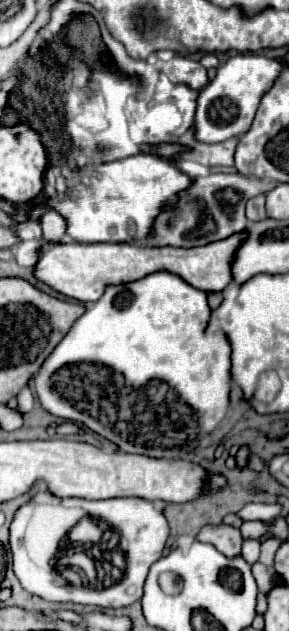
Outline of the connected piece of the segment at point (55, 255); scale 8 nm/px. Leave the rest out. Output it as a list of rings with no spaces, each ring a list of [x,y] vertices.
[[[240,231],[222,241],[214,241],[202,247],[176,249],[176,247],[142,247],[128,243],[48,243],[42,249],[40,261],[36,265],[36,277],[58,293],[78,299],[82,303],[96,303],[104,289],[110,285],[122,285],[130,281],[138,281],[150,273],[168,271],[182,277],[196,289],[206,293],[224,291],[232,283],[232,261],[236,251],[246,241],[248,233]]]

